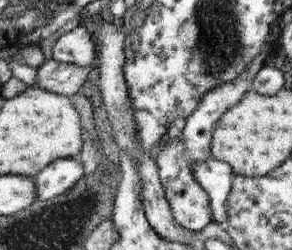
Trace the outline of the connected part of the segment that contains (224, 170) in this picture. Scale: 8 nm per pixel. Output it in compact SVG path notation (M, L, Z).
M218 159L194 162L194 178L208 194L213 219L221 224L227 220L227 199L231 191L232 167Z

